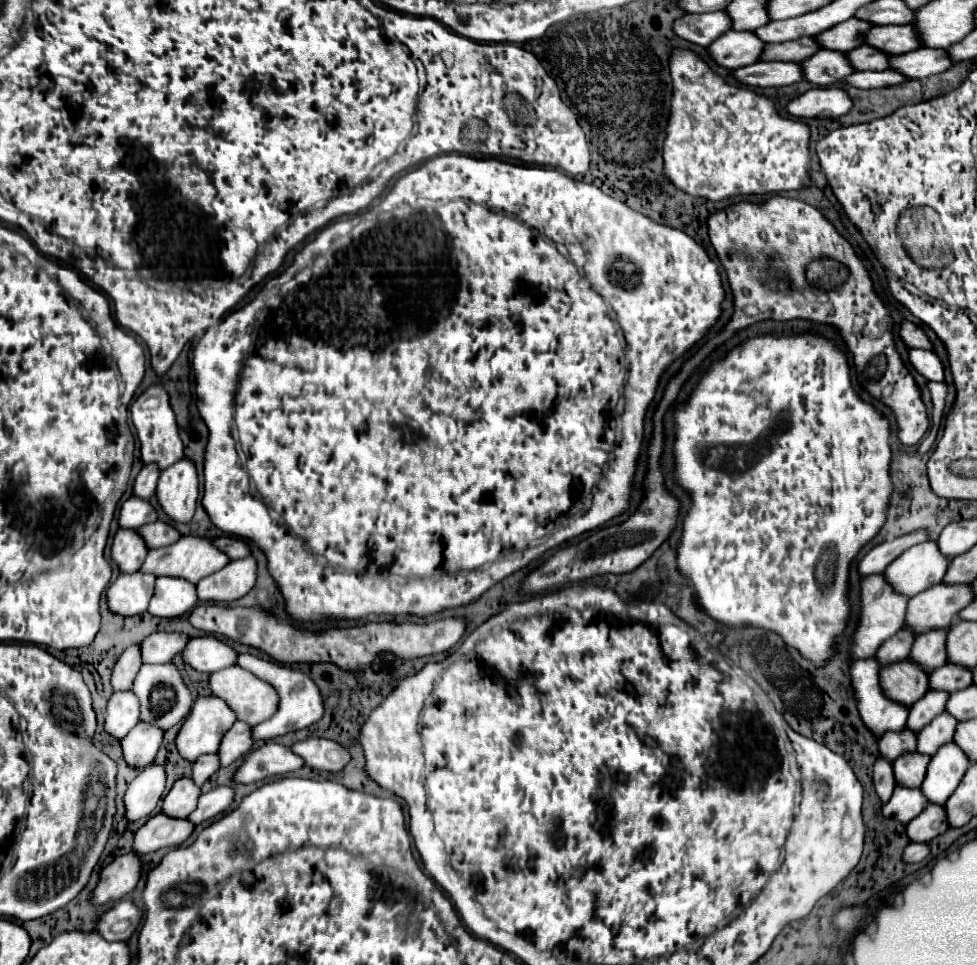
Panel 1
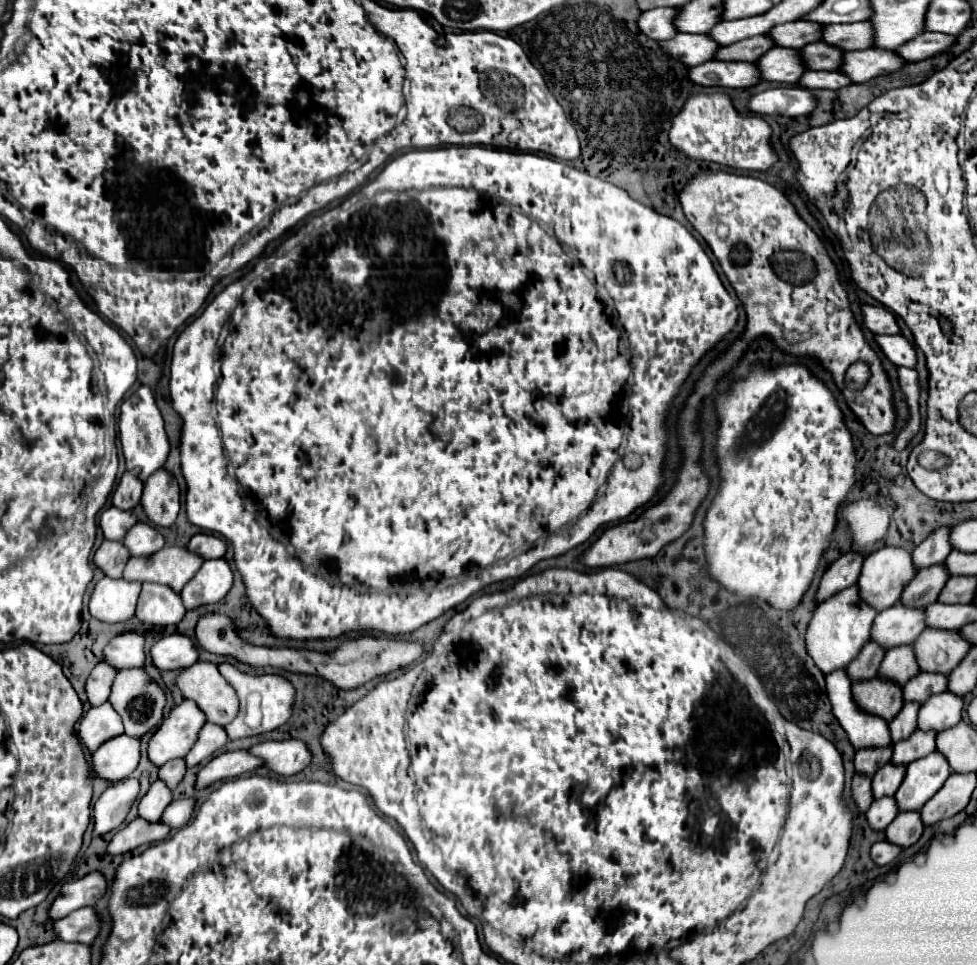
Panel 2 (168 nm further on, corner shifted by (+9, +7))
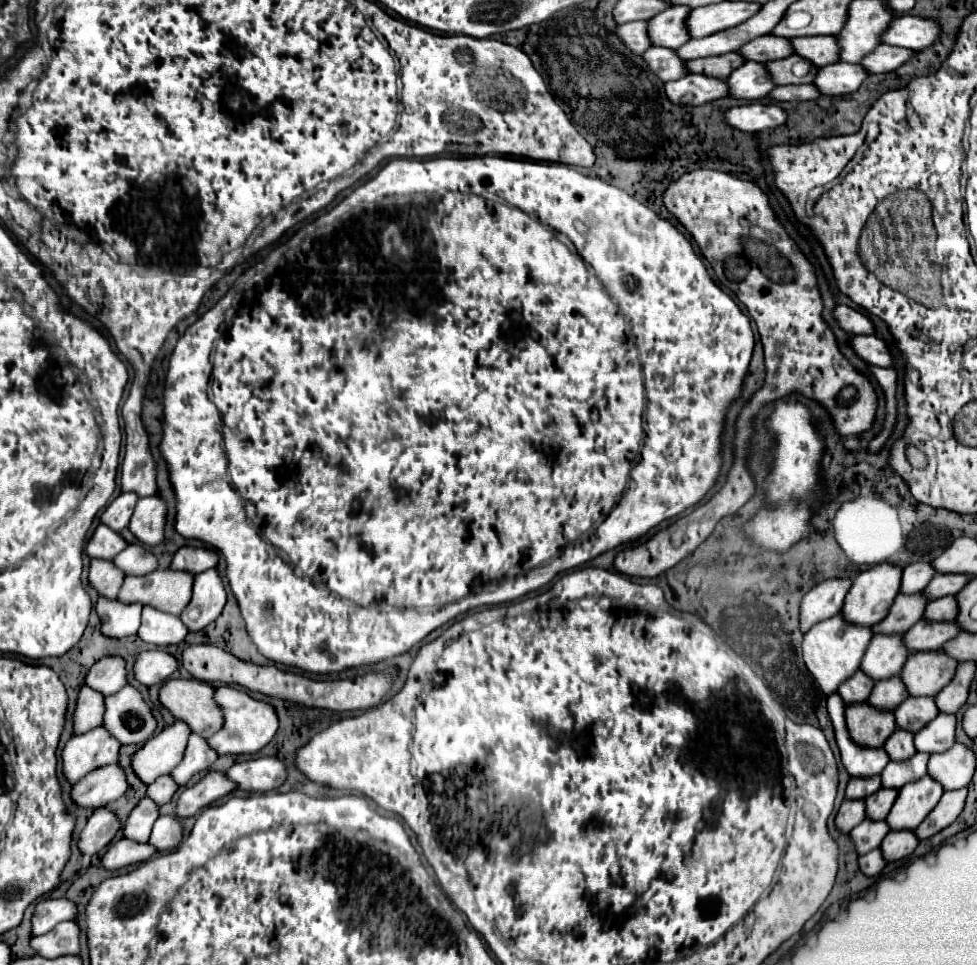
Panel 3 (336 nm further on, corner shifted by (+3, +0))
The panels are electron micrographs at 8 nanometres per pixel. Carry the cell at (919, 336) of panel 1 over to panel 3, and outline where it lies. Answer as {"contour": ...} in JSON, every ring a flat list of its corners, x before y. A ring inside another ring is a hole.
{"contour":[[837,306,835,316,839,326,849,334,875,334,875,324,871,322,871,318,849,306]]}

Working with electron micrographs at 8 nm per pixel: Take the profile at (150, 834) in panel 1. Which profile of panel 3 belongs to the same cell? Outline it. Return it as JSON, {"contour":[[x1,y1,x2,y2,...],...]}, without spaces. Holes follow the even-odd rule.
{"contour":[[123,838,123,840,109,846,101,864,107,870,119,870,119,868,131,866,131,864,137,864,137,862,145,862,145,860,153,858,155,854,157,854,157,848,151,846,149,842,139,844,139,842,133,842,129,838]]}

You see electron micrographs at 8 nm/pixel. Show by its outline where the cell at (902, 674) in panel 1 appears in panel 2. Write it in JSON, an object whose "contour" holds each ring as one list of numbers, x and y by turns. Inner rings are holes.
{"contour":[[871,679,871,681,859,681,853,683,851,693,855,695,855,703,859,703,861,711,867,711,869,715,881,717,887,723,901,711,903,707,903,695,901,687,885,681,885,679]]}

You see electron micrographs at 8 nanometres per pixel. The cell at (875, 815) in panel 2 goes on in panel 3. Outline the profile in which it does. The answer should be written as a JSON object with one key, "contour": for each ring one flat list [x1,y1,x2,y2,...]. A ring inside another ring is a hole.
{"contour":[[865,818,859,826,855,826,851,830,851,838,853,838,853,844,857,848,859,854,867,854,869,850,875,850,881,846,883,838,887,836,889,832,889,824,885,820,869,820]]}

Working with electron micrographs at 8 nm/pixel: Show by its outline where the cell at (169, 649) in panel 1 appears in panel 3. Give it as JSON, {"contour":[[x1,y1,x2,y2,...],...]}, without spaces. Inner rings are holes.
{"contour":[[105,656,93,664,85,678,85,684,93,690,109,696,127,684,127,668,121,656]]}

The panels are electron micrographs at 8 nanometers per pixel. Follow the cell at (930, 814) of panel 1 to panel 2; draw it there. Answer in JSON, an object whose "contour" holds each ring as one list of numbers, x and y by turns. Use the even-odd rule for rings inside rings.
{"contour":[[901,811,885,829,885,837,889,843,899,847,913,845,923,833,923,823,917,811]]}

